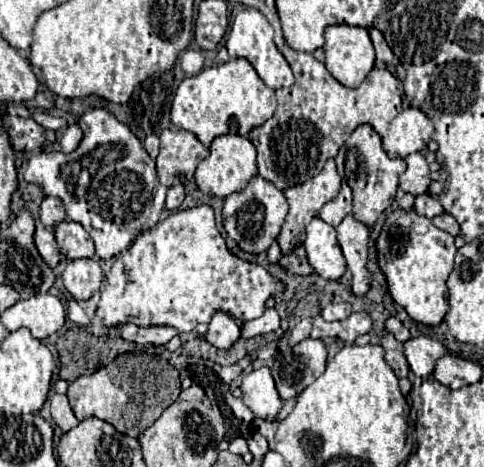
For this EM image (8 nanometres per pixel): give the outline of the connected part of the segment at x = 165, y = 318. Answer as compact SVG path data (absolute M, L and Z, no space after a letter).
M202 204L170 212L154 228L142 232L128 250L114 258L112 270L100 290L96 316L100 316L108 328L114 328L120 322L132 322L138 326L172 326L178 332L192 332L196 324L208 324L216 312L226 312L242 322L254 320L266 310L266 300L282 290L284 282L272 276L264 266L240 260L228 250L220 230L216 228L214 210Z

